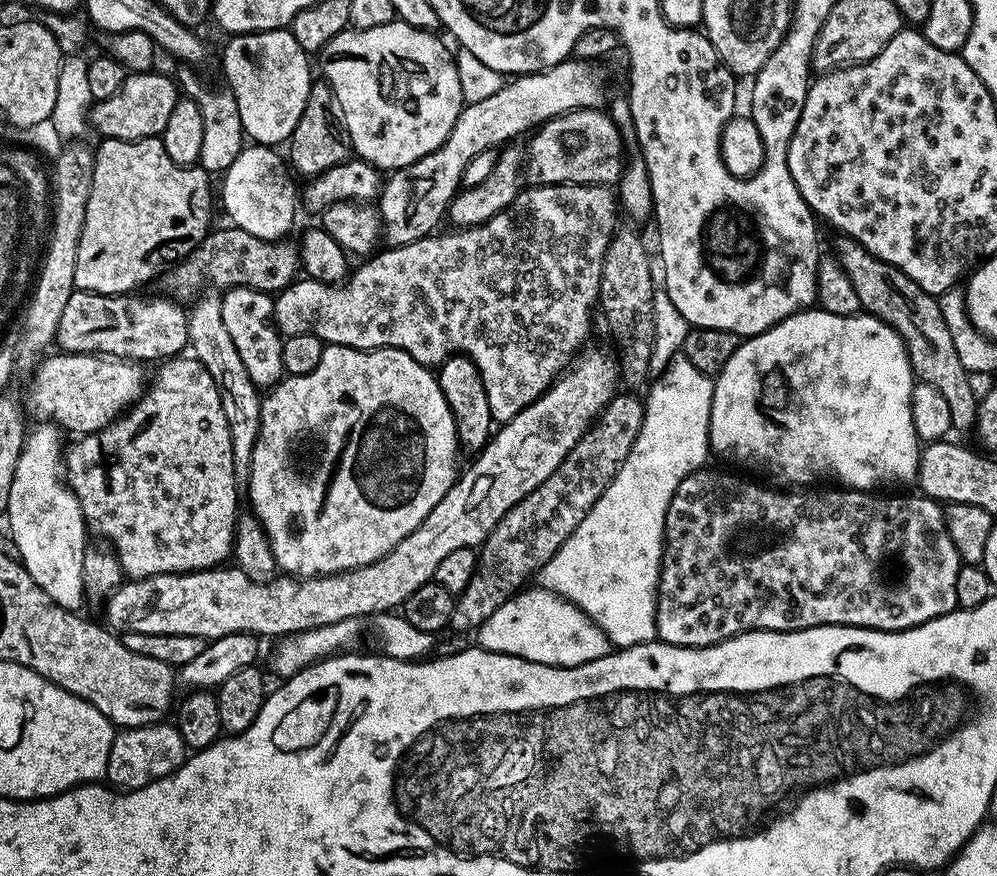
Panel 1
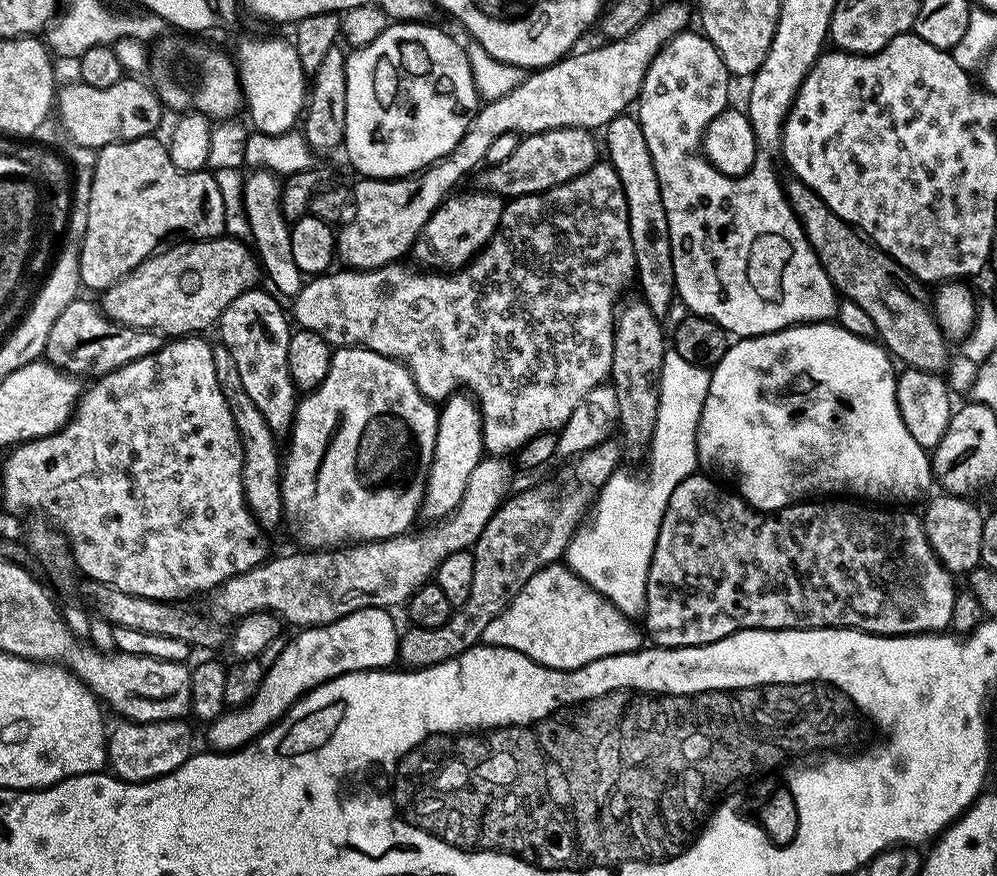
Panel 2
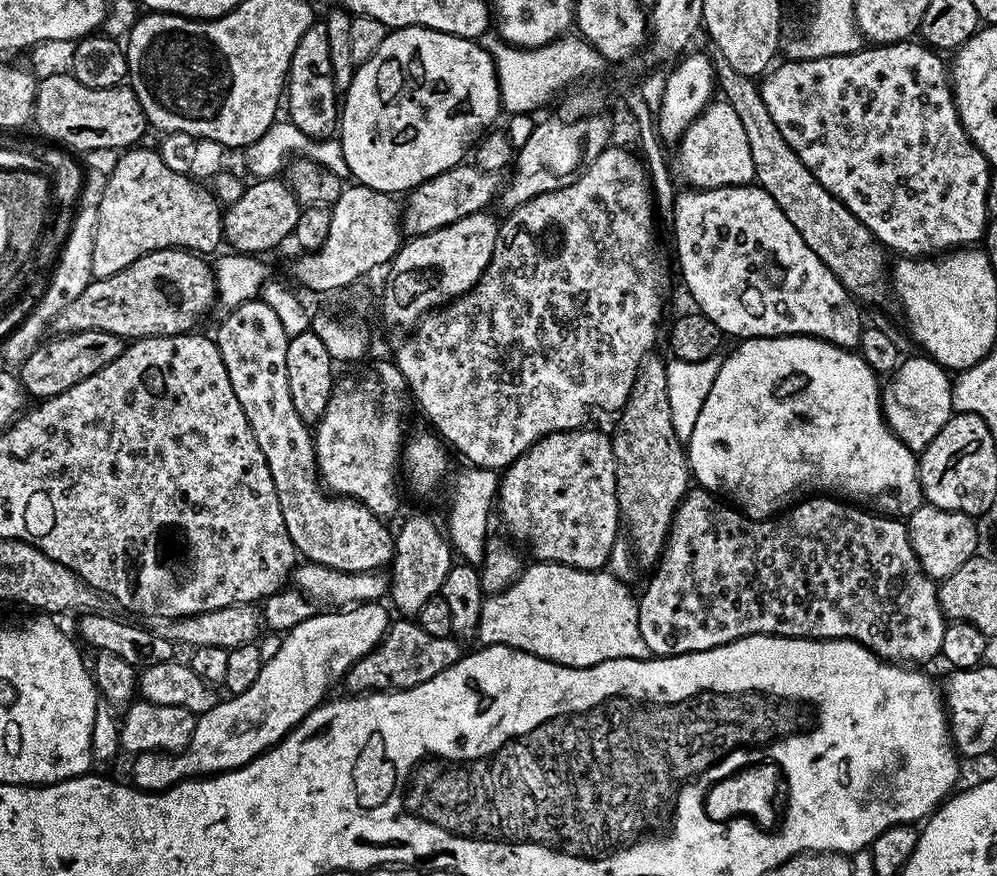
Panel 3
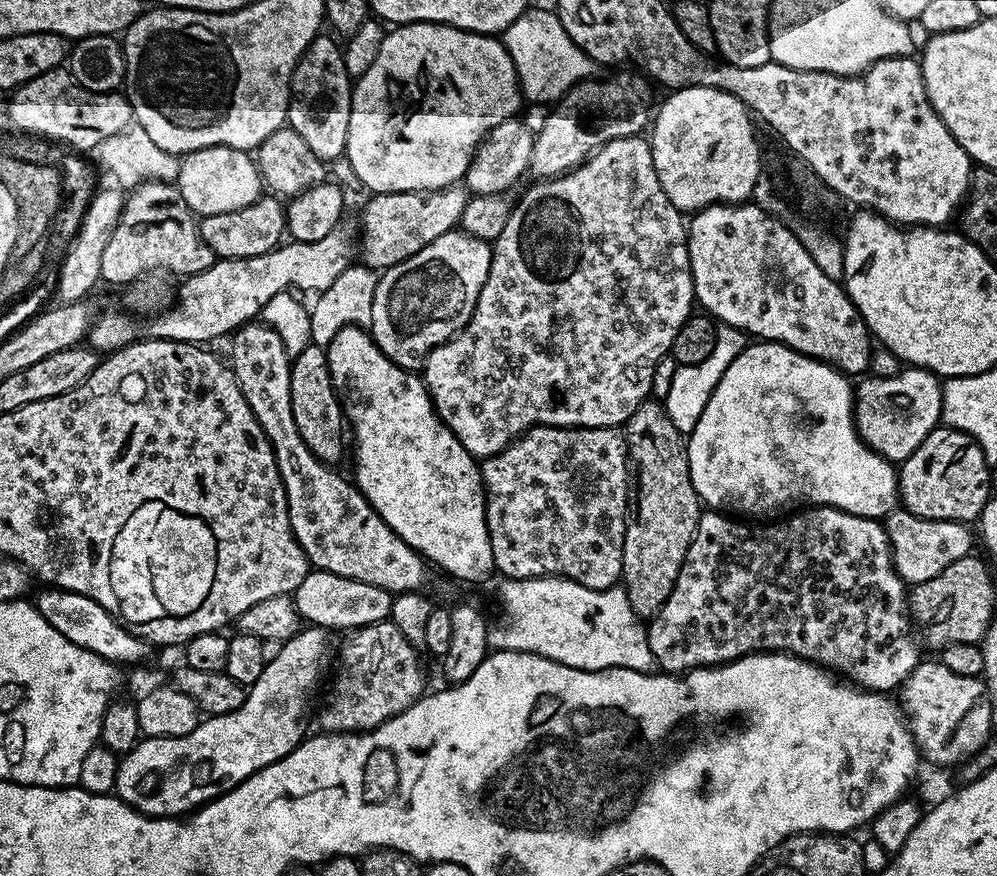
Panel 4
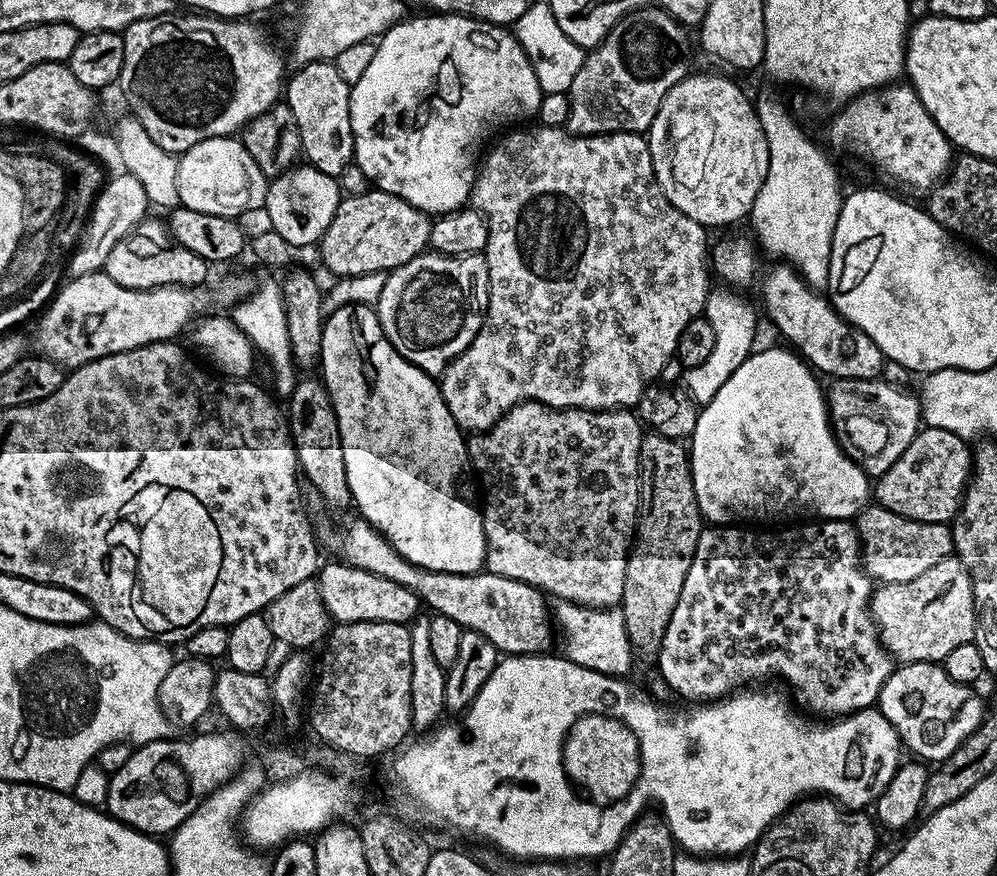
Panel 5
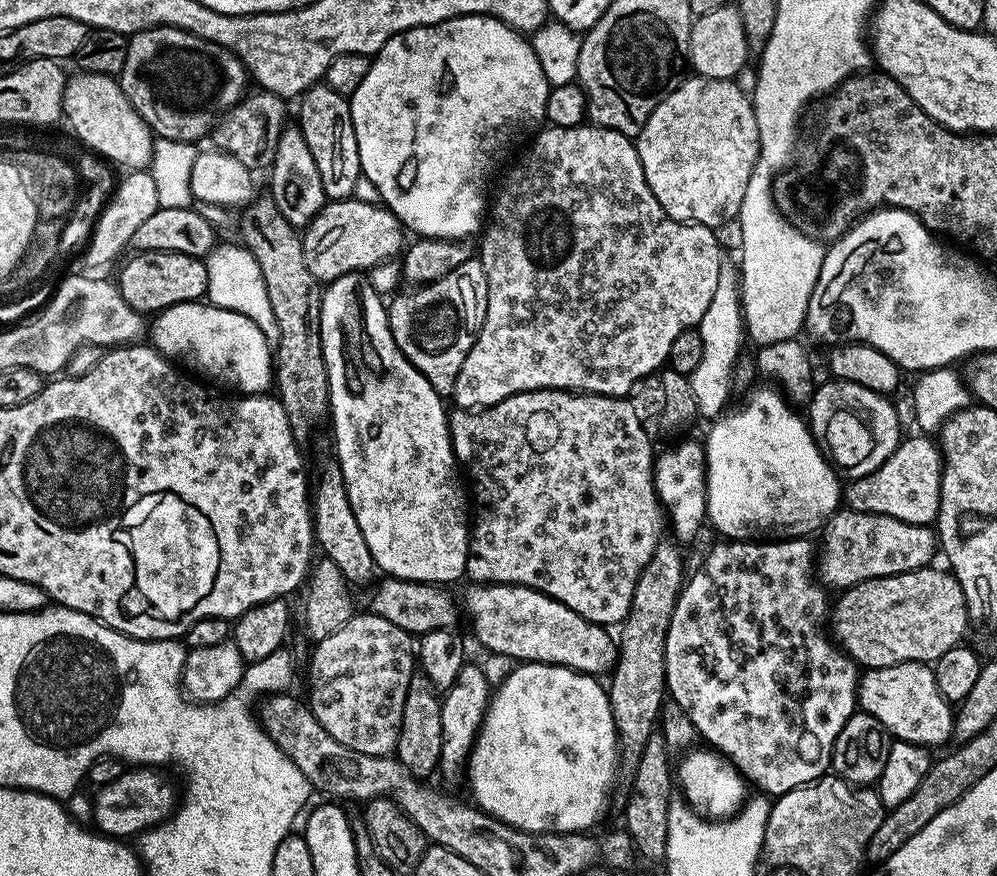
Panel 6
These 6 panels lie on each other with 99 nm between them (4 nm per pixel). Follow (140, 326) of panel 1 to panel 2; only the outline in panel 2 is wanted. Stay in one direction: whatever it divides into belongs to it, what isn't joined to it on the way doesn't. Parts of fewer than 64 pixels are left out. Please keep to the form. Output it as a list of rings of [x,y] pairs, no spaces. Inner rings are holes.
[[[77,298],[66,306],[66,310],[62,310],[62,314],[58,314],[58,322],[54,322],[50,329],[50,338],[46,338],[44,347],[43,359],[49,364],[77,378],[99,378],[160,349],[161,333],[150,328],[131,328],[114,322],[93,301],[92,304]]]

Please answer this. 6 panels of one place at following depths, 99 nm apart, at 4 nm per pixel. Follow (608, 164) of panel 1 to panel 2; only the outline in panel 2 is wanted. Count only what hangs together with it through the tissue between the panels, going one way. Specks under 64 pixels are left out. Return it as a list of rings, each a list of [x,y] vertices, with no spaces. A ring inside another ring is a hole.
[[[555,128],[525,135],[518,142],[514,154],[510,154],[510,158],[505,158],[497,164],[488,164],[479,173],[479,187],[505,198],[549,192],[559,184],[578,178],[598,163],[602,148],[599,143],[596,145],[592,136],[595,135],[587,128]]]

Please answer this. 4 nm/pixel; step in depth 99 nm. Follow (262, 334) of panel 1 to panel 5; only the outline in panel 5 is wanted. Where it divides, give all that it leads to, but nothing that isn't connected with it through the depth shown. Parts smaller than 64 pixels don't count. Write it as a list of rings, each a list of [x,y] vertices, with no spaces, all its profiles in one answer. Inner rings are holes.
[[[362,518],[355,519],[344,529],[335,528],[332,524],[317,527],[314,535],[319,547],[325,553],[333,552],[337,561],[349,564],[351,568],[370,570],[370,574],[378,574],[378,578],[390,578],[390,582],[406,586],[406,590],[413,592],[425,609],[433,608],[431,611],[435,615],[454,618],[461,628],[482,634],[482,638],[494,642],[497,653],[534,656],[551,649],[548,647],[552,644],[554,624],[550,619],[549,601],[540,589],[514,578],[502,578],[487,570],[446,574],[414,566],[397,554],[381,532],[371,528]]]

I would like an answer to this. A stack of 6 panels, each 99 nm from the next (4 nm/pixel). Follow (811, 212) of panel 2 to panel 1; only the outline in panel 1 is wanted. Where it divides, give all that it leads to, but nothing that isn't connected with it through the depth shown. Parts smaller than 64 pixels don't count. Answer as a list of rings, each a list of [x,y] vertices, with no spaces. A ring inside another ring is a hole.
[[[843,234],[835,238],[837,240],[834,255],[839,260],[842,270],[846,270],[846,278],[850,278],[854,285],[861,309],[867,315],[885,320],[898,333],[908,349],[913,377],[921,384],[934,386],[934,390],[938,390],[938,394],[946,398],[946,406],[950,406],[952,427],[957,433],[971,433],[976,422],[978,392],[972,389],[973,377],[962,366],[954,342],[951,341],[950,332],[939,309],[941,301],[926,294],[926,290],[922,290],[918,282],[902,274],[902,270],[882,262],[882,258],[867,252],[856,240],[851,240]]]

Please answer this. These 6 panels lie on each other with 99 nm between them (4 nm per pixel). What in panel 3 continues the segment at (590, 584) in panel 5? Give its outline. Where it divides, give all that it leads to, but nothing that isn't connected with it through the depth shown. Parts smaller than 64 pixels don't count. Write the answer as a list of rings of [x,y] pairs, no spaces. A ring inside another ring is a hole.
[[[588,426],[570,432],[550,432],[543,436],[535,444],[531,444],[526,451],[519,456],[516,461],[503,469],[500,476],[500,490],[498,493],[498,516],[504,519],[504,524],[508,527],[507,535],[511,537],[517,545],[529,548],[533,552],[537,561],[546,563],[560,563],[566,566],[576,567],[578,570],[598,572],[601,571],[612,559],[612,548],[618,543],[616,531],[621,531],[622,517],[620,515],[620,503],[616,497],[616,459],[612,449],[612,441],[609,433],[591,432]]]

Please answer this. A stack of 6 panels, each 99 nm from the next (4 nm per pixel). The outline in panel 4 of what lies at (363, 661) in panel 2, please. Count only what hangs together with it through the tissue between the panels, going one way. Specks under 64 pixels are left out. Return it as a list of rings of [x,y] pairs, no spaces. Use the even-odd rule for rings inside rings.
[[[315,626],[301,627],[300,631],[288,640],[281,643],[280,649],[276,656],[271,657],[265,663],[262,670],[262,678],[258,678],[256,684],[251,685],[247,689],[242,706],[238,706],[236,712],[230,714],[222,714],[221,716],[208,716],[201,719],[200,725],[194,730],[190,730],[190,734],[182,734],[181,736],[144,736],[136,741],[133,748],[120,756],[120,765],[118,766],[118,778],[116,779],[115,795],[121,800],[125,800],[132,808],[139,810],[143,816],[171,816],[173,818],[184,818],[189,814],[201,808],[203,804],[209,804],[211,800],[217,800],[222,794],[226,794],[230,789],[239,786],[243,780],[250,778],[258,770],[262,770],[266,766],[270,766],[274,762],[278,762],[282,758],[286,758],[286,754],[290,754],[299,746],[300,741],[305,739],[308,728],[308,703],[312,700],[312,695],[316,692],[316,687],[320,684],[320,675],[324,672],[324,663],[328,660],[328,655],[333,655],[334,644],[332,648],[332,640],[327,631],[323,628]]]

